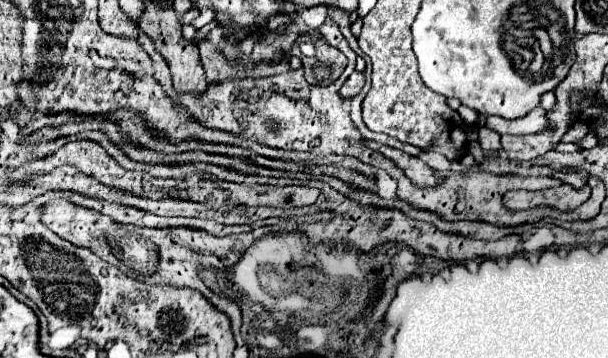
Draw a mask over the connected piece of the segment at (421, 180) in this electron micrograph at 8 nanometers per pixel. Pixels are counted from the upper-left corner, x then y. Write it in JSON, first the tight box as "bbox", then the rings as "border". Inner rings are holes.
{"bbox":[367,141,437,187],"border":[[[367,141],[367,147],[375,149],[375,151],[381,151],[385,157],[393,159],[415,185],[429,187],[429,185],[437,183],[437,177],[431,171],[431,167],[425,165],[419,157],[411,157],[411,155],[399,151],[399,149],[393,149],[393,147],[387,147],[387,145],[381,145],[381,143],[373,143],[373,141]]]}

